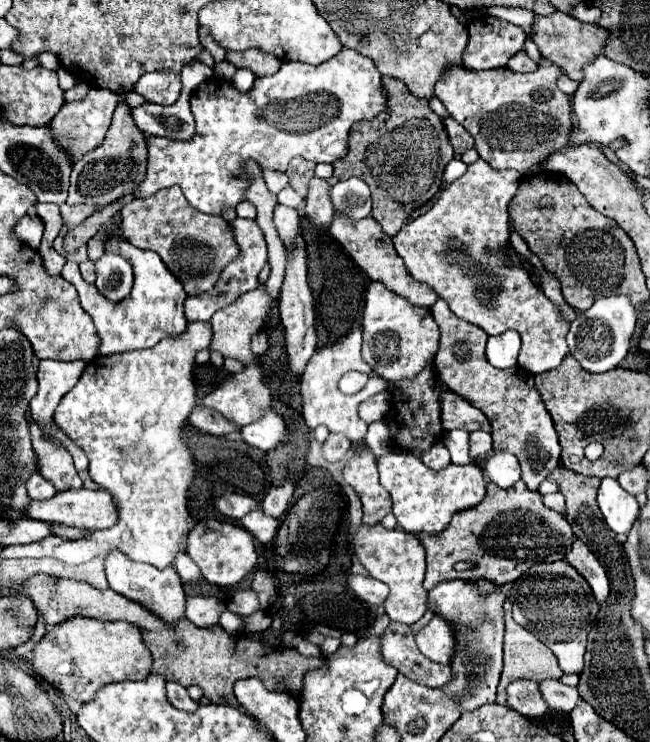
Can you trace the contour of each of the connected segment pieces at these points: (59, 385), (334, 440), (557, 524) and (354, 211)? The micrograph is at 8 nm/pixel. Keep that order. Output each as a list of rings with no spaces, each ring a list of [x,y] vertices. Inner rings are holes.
[[[41,360],[39,364],[39,370],[37,370],[37,380],[39,380],[39,392],[37,396],[31,400],[31,418],[33,422],[43,430],[43,434],[47,434],[47,440],[63,446],[75,460],[75,468],[77,470],[85,470],[89,466],[89,460],[87,460],[87,454],[83,454],[81,446],[75,446],[75,442],[71,442],[71,438],[63,436],[63,430],[57,430],[55,426],[55,408],[59,404],[59,400],[79,382],[81,374],[85,370],[85,362],[83,360],[71,360],[71,362],[61,362],[61,360]]]
[[[331,432],[327,442],[323,444],[323,454],[329,462],[337,462],[349,452],[349,448],[351,448],[351,440],[343,438],[343,434],[333,434]]]
[[[519,480],[515,486],[507,490],[499,490],[499,486],[487,484],[487,494],[479,506],[473,506],[471,510],[461,510],[451,518],[451,522],[445,526],[439,534],[415,534],[427,552],[427,574],[423,588],[431,590],[435,584],[443,580],[463,578],[463,580],[475,580],[475,578],[487,578],[495,584],[507,584],[517,580],[523,572],[527,572],[537,562],[555,562],[563,560],[565,552],[571,548],[575,534],[565,520],[565,516],[545,508],[541,494],[527,490],[527,486]],[[461,562],[465,562],[465,570],[461,570]]]
[[[359,178],[337,182],[331,188],[331,200],[333,200],[335,212],[347,214],[355,220],[371,214],[371,192],[369,192],[369,186]]]

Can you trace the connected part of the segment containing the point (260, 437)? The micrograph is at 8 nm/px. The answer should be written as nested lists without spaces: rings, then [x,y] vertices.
[[[267,412],[261,420],[249,424],[249,426],[243,426],[241,436],[247,444],[251,444],[263,452],[269,452],[269,450],[285,444],[289,432],[287,432],[285,420],[279,414]]]

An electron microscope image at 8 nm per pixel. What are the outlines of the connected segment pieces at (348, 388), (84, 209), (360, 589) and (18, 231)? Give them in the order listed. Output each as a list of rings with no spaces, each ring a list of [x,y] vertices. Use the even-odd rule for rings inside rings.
[[[351,370],[351,372],[347,372],[347,374],[339,380],[339,390],[341,390],[343,394],[357,394],[357,392],[361,392],[361,390],[365,388],[367,380],[369,380],[367,374]]]
[[[63,204],[63,206],[61,206],[63,220],[69,224],[69,228],[77,226],[79,222],[83,222],[87,216],[95,214],[97,210],[99,210],[97,206],[87,206],[87,204],[79,204],[79,206],[69,206],[69,204]]]
[[[351,574],[347,578],[347,586],[355,592],[355,596],[359,596],[363,602],[367,602],[369,606],[381,606],[389,594],[387,584],[371,578],[371,576],[359,576],[359,574]]]
[[[25,216],[17,222],[15,226],[15,236],[27,244],[29,248],[37,250],[39,248],[39,242],[41,242],[41,236],[43,236],[43,222],[41,218],[31,218],[31,216]]]

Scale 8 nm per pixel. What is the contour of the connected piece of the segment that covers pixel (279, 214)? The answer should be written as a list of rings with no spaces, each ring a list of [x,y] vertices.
[[[277,206],[273,212],[273,222],[275,228],[279,232],[279,238],[283,240],[287,252],[291,254],[295,250],[295,238],[299,234],[299,214],[295,208],[287,208],[287,206]]]

